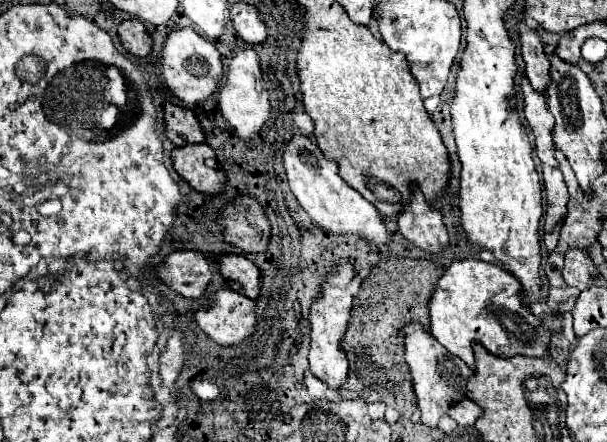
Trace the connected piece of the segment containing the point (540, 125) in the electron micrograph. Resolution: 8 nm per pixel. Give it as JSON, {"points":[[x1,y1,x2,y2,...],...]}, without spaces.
{"points":[[523,75,521,79,521,93,523,93,523,117,527,125,531,127,531,133,535,135,535,151,543,165,559,167,559,163,553,157,553,137,551,137,551,125,555,123,551,117,551,111,547,109,545,95,535,91,529,83,529,79]]}

